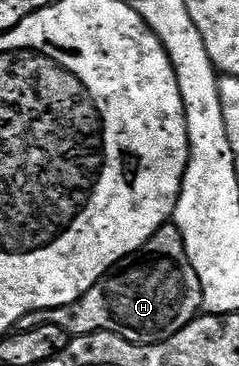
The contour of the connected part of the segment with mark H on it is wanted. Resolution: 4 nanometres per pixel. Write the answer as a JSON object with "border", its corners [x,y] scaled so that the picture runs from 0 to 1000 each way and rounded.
{"border":[[[695,612],[548,699],[494,727],[469,727],[331,820],[226,847],[151,847],[79,874],[71,902],[163,896],[180,885],[230,885],[293,918],[364,907],[481,907],[515,929],[548,929],[573,945],[628,945],[732,918],[782,883],[845,855],[841,779],[799,710],[782,710],[782,678],[766,678],[766,645],[736,612]]]}

